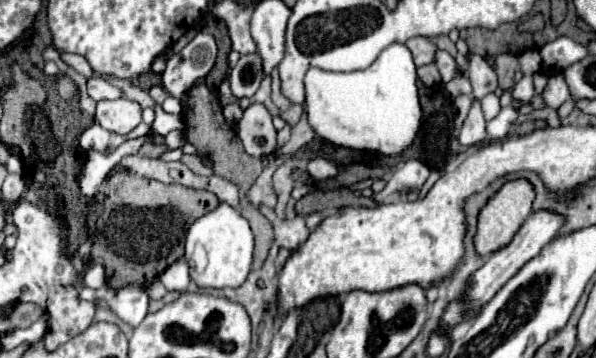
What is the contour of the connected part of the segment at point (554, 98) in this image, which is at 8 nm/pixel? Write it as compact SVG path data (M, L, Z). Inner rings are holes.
M562 74L550 76L550 82L548 82L546 92L544 92L542 96L544 96L546 104L548 104L550 108L554 108L554 110L556 110L560 104L564 104L566 100L572 98L572 94L570 94L570 90L568 90L568 84L564 82Z

